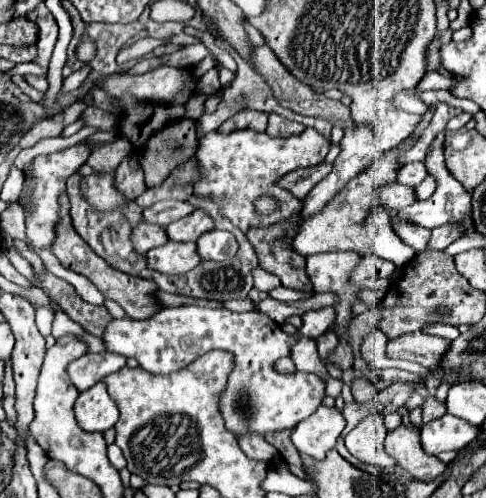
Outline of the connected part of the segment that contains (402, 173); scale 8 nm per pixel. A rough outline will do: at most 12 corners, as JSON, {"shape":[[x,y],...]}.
{"shape":[[405,163],[397,169],[397,181],[417,185],[427,175],[425,163]]}

